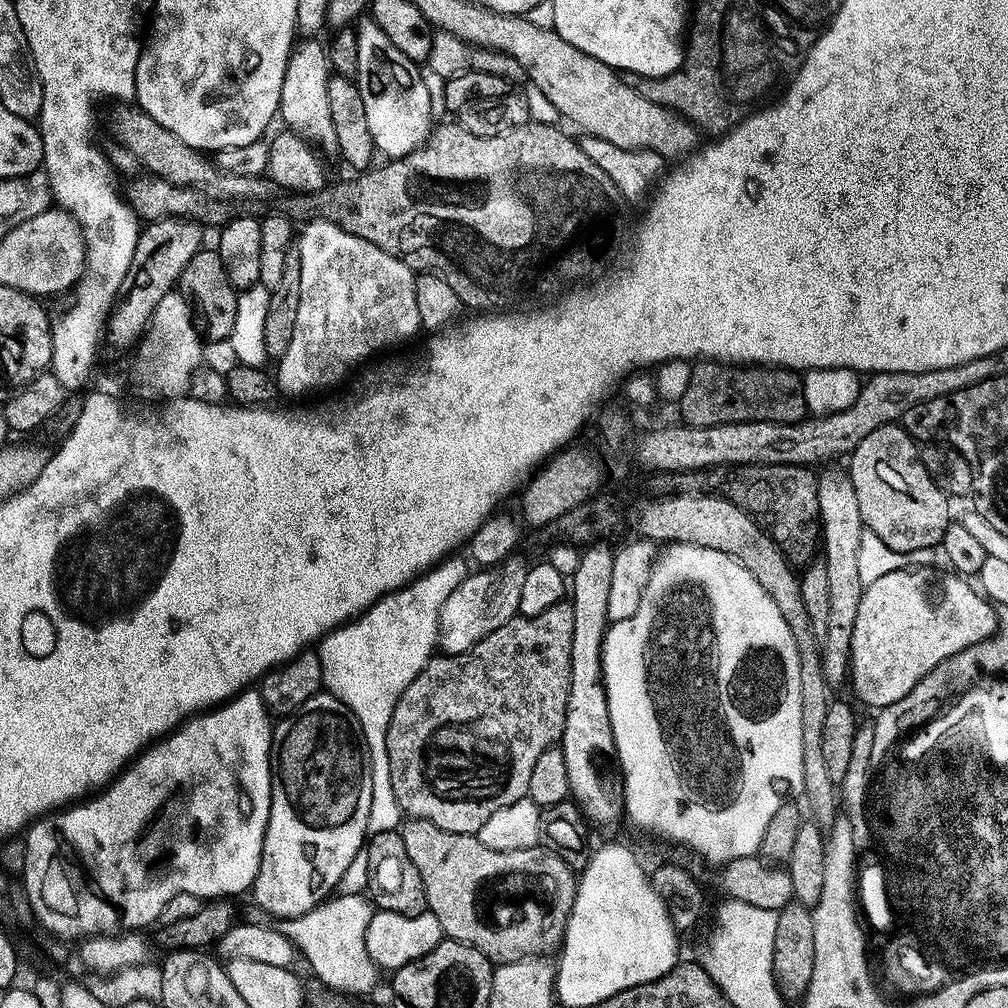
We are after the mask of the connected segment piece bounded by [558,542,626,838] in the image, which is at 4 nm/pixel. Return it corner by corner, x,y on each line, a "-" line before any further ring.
593,542
583,549
580,553
580,561
574,570
574,574
570,577
570,603
574,610
574,638
572,639
572,677
570,678
570,694
568,695
568,705
566,706
566,726
564,733
560,735
558,747
562,756
565,758
566,776
569,778
569,793
577,808
580,809
585,821
590,825
591,831
596,832
600,836
608,836
604,838
612,838
616,831
620,828
620,816
625,815
624,806
624,778
616,761
616,743
614,742
614,734
610,726
610,714
608,713
608,703
606,702
606,694
604,693
604,669
602,667
602,653
604,651
604,634
609,627
608,603
610,602
610,581
614,574
614,552
613,549
607,548
607,543

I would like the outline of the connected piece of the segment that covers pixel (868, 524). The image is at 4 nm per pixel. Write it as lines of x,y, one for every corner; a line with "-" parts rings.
899,423
887,424
886,426
882,426
878,430
873,430
871,434
866,434
866,438
862,438
862,442
860,443
860,448
880,448
877,452
864,452
861,451
859,454
853,455
851,457
852,460
852,468
849,467
847,469
847,475
849,479
852,480
854,486
855,497
858,498
858,508
861,510
861,522
863,527
867,529
869,532
873,532
874,535
877,535
878,538
882,540
890,549
898,552
910,552
914,550
922,550
924,547
934,547
937,546
943,541
944,532
948,528
950,523
950,517
948,517
948,503
950,503
949,497
946,495
944,489
939,488
936,484
936,481
932,479
931,474
926,470
926,466
920,463
920,454
919,451
913,450
911,452
908,447
913,447
914,441
911,436
908,435
907,432
904,431
903,427

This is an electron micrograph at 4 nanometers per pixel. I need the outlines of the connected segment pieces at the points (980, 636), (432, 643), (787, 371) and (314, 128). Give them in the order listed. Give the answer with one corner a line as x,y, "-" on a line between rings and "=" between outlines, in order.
904,567
883,575
863,589
854,621
850,682
853,682
857,696
872,710
904,698
944,659
982,642
996,631
996,608
975,587
972,589
963,575
944,571
935,567
=
453,554
448,559
440,561
435,568
429,568
423,576
416,577
412,583
399,588
397,592
389,592
387,596
380,597
361,616
348,621
347,624
341,624
339,628
333,628
319,641
318,655
323,687
337,696
354,713
357,722
361,724
360,729
367,744
368,760
371,762
371,802
370,815
367,818
369,837
380,838
383,837
380,835
390,830
395,831
402,820
400,807
397,805
397,799
394,798
393,783
390,781
389,755
383,746
378,746
377,737
376,740
372,737
370,724
380,724
378,730
381,735
389,729
389,720
394,714
394,706
398,698
404,693
406,686
414,682
414,678
422,671
426,661
432,659
434,655
434,649
438,644
440,611
443,604
468,575
470,568
464,565
463,558
460,554
=
715,360
692,364
690,382
682,394
679,418
690,427
716,427
719,424
774,422
795,424
798,408
798,376
791,368
741,366
=
310,40
304,49
293,51
288,57
286,74
283,76
282,90
280,91
279,117
290,126
298,135
310,140
317,136
320,140
334,142
337,138
334,131
332,114
329,104
330,65
327,53

